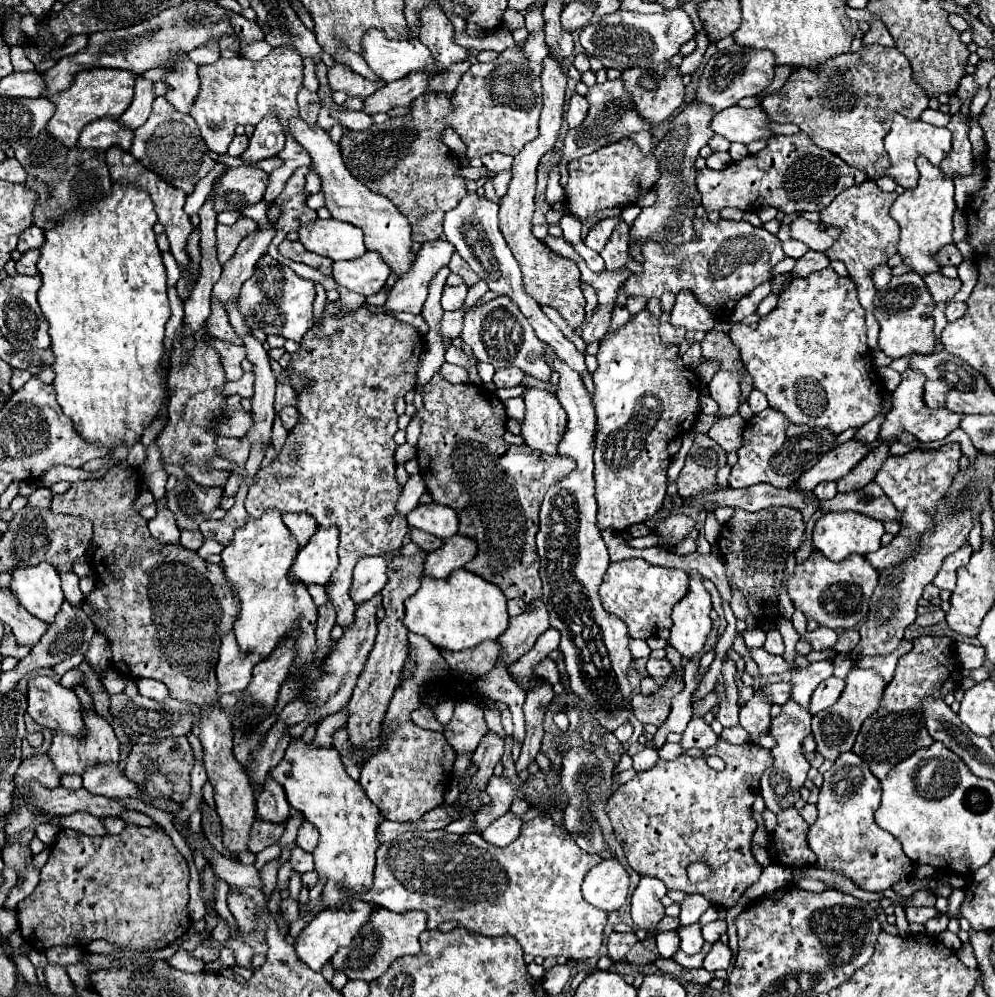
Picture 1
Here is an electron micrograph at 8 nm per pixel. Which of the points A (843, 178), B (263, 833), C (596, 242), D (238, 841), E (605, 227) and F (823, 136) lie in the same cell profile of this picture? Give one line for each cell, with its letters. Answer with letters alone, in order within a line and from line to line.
A
B
C E
D
F

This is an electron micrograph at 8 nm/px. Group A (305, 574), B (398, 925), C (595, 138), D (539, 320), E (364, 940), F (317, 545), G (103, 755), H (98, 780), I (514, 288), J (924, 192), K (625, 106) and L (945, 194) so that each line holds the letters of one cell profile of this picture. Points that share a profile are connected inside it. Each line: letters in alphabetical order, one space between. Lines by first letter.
A F
B E
C K
D I
G
H
J L

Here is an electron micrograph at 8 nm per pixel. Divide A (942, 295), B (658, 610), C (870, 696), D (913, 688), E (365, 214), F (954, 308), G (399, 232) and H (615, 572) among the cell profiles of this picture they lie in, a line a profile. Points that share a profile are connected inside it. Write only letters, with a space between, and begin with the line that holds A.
A
B H
C
D
E G
F

